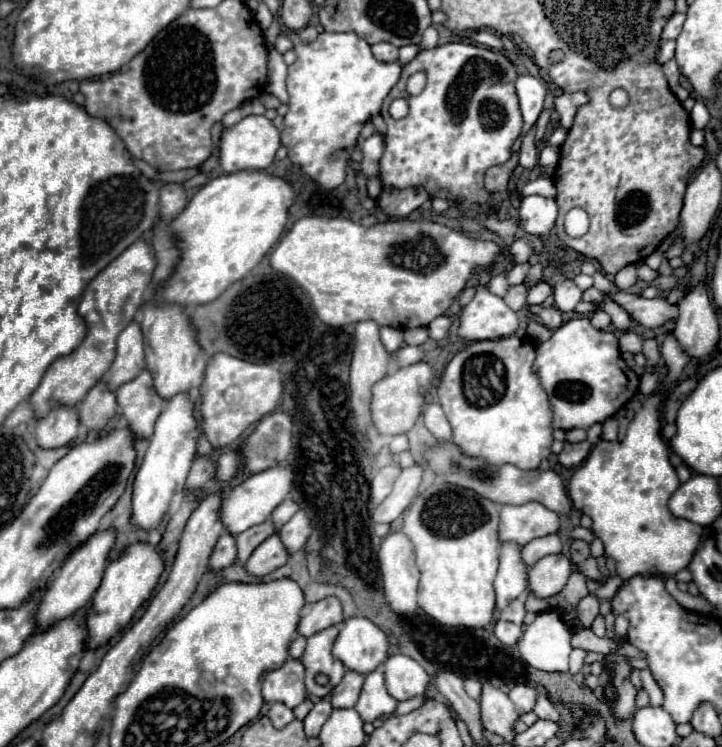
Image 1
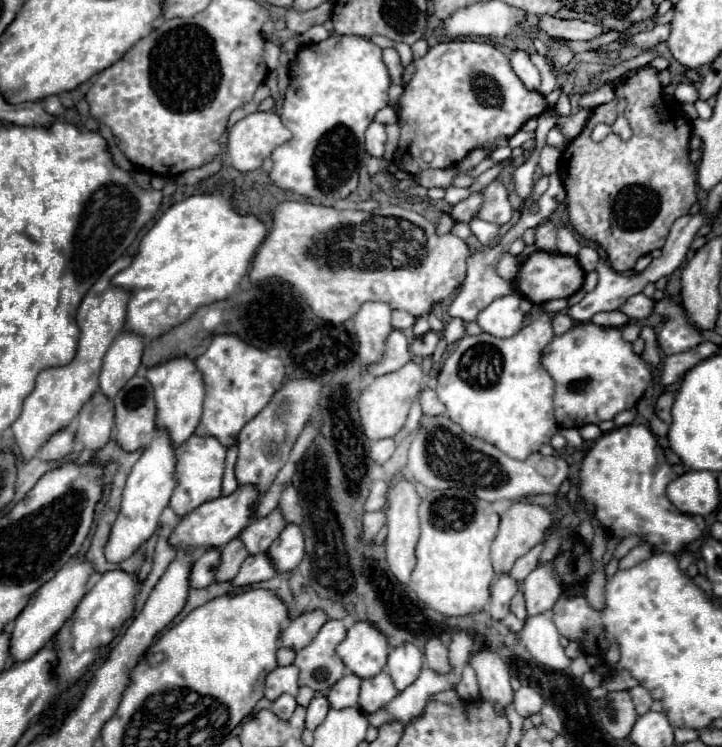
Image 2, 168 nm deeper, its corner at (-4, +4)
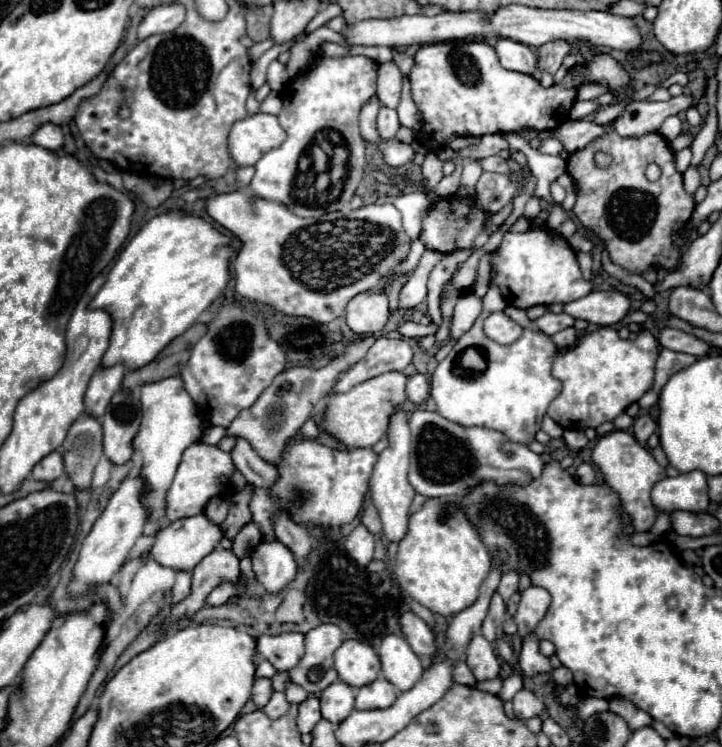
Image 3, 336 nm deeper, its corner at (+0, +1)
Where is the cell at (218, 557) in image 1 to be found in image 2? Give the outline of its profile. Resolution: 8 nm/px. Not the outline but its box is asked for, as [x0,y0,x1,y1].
[189,548,219,588]

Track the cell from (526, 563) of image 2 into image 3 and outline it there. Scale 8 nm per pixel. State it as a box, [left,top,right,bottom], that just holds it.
[497,571,519,601]

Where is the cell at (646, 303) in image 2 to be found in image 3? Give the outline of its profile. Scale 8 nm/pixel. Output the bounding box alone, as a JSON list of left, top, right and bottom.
[565,291,631,325]

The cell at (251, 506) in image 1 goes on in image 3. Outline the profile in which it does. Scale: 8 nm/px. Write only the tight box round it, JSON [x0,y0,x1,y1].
[151,513,223,571]

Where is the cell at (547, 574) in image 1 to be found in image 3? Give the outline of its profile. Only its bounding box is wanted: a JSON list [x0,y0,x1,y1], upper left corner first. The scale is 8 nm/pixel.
[515,585,551,637]

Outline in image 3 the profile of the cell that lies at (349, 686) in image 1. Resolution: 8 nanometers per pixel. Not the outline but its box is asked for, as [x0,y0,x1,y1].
[321,681,355,723]

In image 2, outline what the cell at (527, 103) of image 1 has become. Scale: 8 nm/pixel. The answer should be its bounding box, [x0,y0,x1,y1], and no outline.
[509,50,541,90]

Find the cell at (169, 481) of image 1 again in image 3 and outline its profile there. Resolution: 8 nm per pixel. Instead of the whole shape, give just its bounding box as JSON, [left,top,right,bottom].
[69,473,149,595]

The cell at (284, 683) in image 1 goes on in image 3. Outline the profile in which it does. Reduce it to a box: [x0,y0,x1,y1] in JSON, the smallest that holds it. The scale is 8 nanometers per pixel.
[251,677,273,707]

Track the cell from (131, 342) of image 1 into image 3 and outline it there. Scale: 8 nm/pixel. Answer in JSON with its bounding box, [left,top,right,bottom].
[85,365,125,417]

